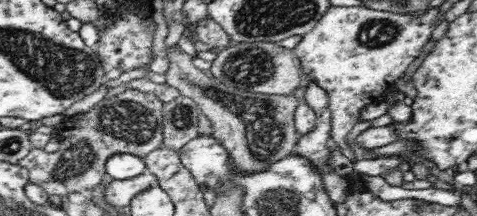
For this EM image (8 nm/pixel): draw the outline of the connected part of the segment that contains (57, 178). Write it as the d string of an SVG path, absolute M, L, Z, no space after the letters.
M136 88L126 89L110 99L103 99L96 103L87 113L73 115L66 122L60 122L56 126L56 140L60 148L56 153L48 153L44 148L33 146L32 152L19 160L18 164L28 168L28 181L39 186L46 194L54 196L66 196L70 192L89 192L102 182L102 174L105 172L105 160L114 153L130 153L144 158L153 150L162 147L163 144L163 110L164 103L152 93L144 93Z

